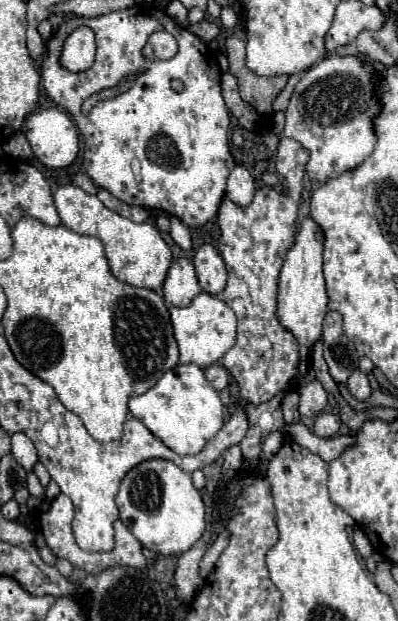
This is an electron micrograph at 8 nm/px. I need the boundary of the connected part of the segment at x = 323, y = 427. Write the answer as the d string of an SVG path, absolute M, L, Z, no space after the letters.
M321 413L317 415L315 423L313 423L313 433L323 437L323 439L331 439L339 433L341 429L341 417L335 413Z

